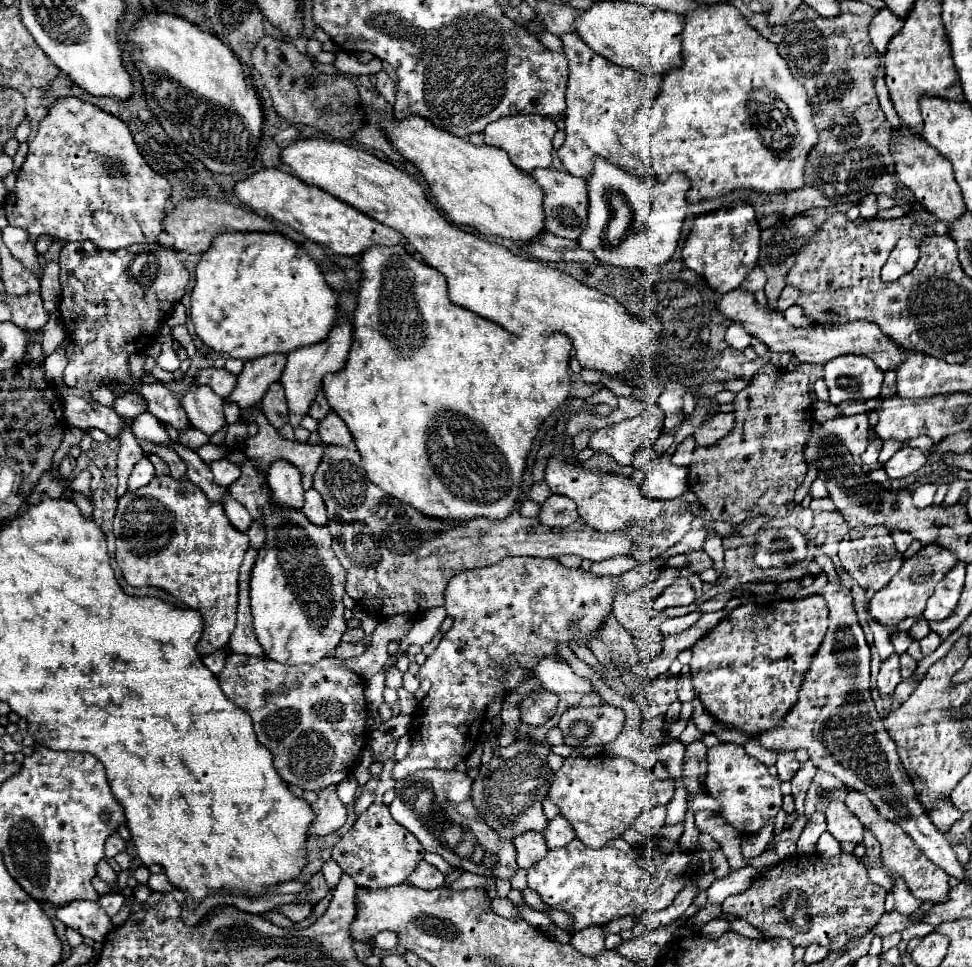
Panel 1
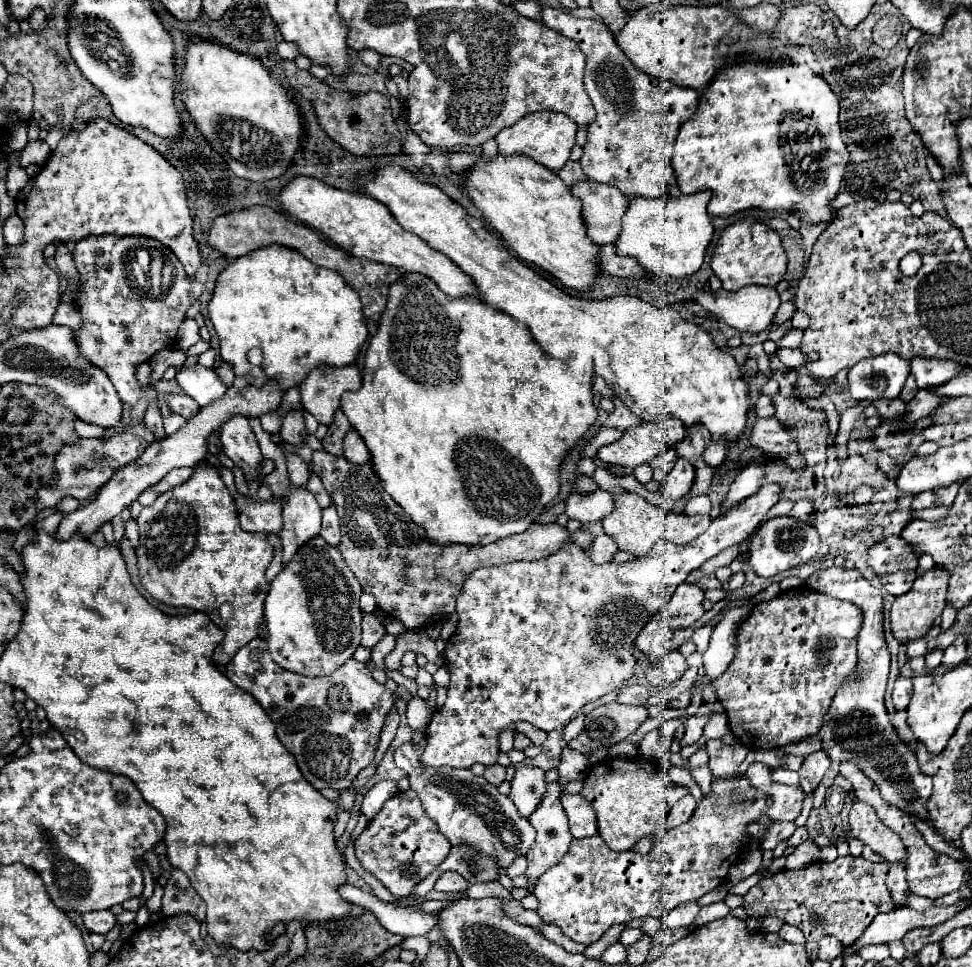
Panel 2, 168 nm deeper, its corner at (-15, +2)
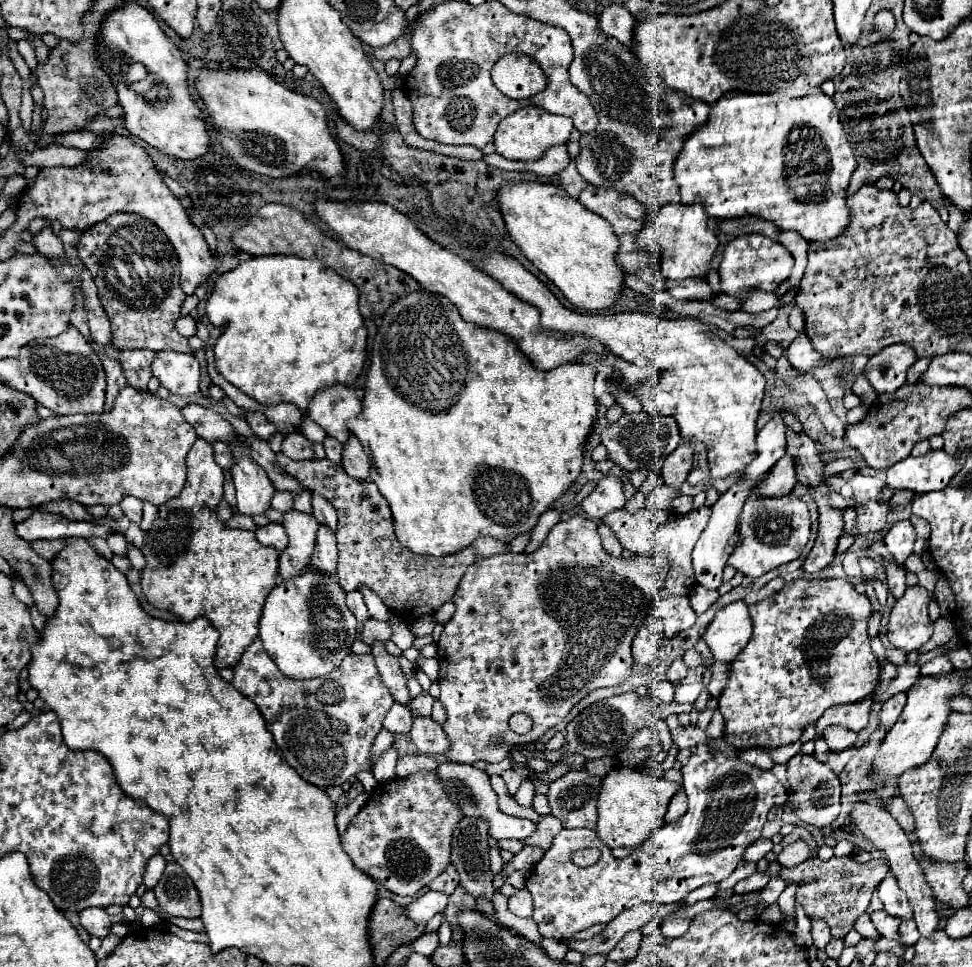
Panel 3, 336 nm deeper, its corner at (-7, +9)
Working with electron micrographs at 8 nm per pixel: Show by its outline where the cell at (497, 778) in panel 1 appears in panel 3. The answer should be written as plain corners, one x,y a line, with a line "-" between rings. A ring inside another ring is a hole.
525,779
525,781
521,783
517,795
515,795
515,801
517,801
519,805
523,805
523,807
531,807
531,799
533,799
533,795
535,795
535,789
533,789
531,781

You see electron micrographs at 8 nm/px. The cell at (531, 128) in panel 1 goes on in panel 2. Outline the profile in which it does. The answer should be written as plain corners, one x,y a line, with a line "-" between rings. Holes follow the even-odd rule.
533,112
533,114
523,116
513,126
503,128
497,134
495,140
499,144
499,152
503,152
503,154
521,152
521,154
533,158
535,162
543,164
545,168
557,172
569,160
569,152
575,146
575,132
577,132
577,124
569,116
565,116
565,114
557,114
557,112

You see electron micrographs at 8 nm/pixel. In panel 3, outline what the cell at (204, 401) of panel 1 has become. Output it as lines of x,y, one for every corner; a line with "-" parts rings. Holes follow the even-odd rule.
235,441
229,447
237,459
231,469
237,489
237,511
247,517
265,515
271,507
271,499
275,493
273,483
269,481
267,473
263,473
263,469
255,461
251,461
251,457
247,457
249,449
243,447
241,441

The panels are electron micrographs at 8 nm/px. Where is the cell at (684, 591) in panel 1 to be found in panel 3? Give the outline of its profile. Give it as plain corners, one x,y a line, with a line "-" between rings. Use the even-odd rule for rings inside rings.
669,595
659,599
657,603
657,615
665,623
665,639
673,639
685,629
691,629
697,615
689,605
689,597

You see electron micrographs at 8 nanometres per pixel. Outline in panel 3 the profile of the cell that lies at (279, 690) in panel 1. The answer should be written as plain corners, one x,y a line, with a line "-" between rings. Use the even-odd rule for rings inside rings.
255,639
243,653
241,661
233,667
233,673
235,677
231,685
257,705
267,723
267,729
273,733
279,751
283,751
285,761
305,781
325,789
331,785
343,785
345,779
361,771
371,771
371,745
377,733
383,729
383,717
387,715
387,709
391,709
393,705
391,693
385,689
383,681
379,681
379,671
371,653
365,655
349,653
343,659
341,667
331,671
327,677
295,681
283,677
283,673
275,669
275,663
271,661
271,657
267,657
263,643

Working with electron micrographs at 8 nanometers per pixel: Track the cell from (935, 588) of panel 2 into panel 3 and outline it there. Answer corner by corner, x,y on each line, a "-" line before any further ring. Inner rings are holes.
921,585
909,587
905,595
895,603
887,631
887,639
893,647
911,653
931,639
933,623
927,615
927,605
929,595

